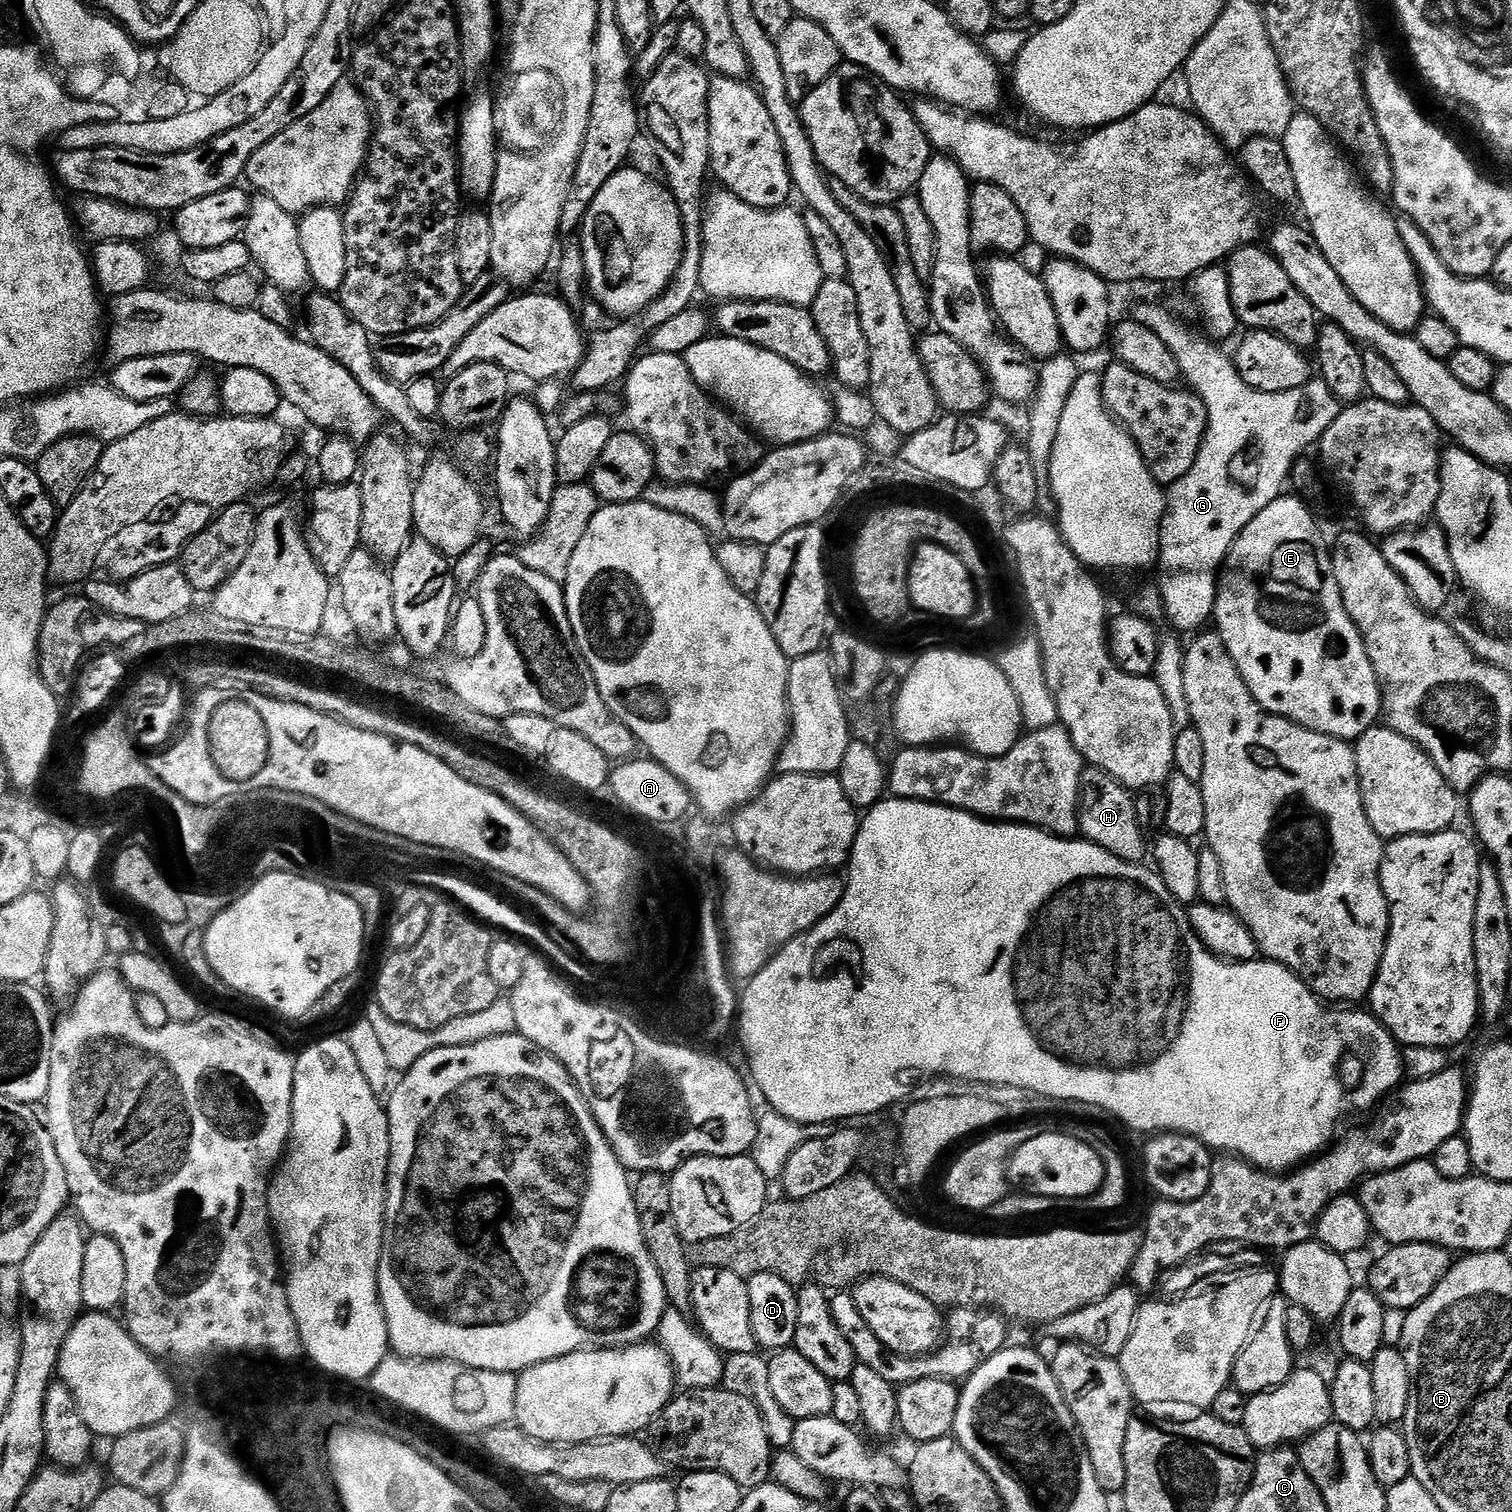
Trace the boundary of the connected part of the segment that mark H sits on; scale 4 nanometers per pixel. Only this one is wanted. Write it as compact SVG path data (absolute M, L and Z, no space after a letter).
M1088 766L1082 774L1079 835L1131 864L1141 863L1150 852L1149 841L1148 844L1144 841L1145 829L1138 822L1135 795L1100 768Z

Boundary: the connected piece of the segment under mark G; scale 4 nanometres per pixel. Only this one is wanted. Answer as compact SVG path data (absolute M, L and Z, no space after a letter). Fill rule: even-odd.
M1140 303L1136 305L1132 311L1132 318L1142 326L1149 327L1158 338L1161 339L1170 352L1174 354L1174 358L1178 361L1178 370L1181 377L1186 381L1187 387L1195 392L1197 396L1202 398L1202 402L1208 407L1208 429L1204 435L1202 446L1198 450L1198 458L1194 462L1194 466L1187 472L1178 482L1174 482L1167 489L1166 503L1164 505L1164 520L1160 524L1160 558L1158 561L1158 569L1160 568L1160 600L1164 603L1164 616L1177 628L1180 632L1192 632L1196 634L1205 627L1204 624L1213 619L1212 611L1214 610L1214 602L1216 601L1216 582L1218 573L1224 566L1224 560L1228 556L1228 551L1234 546L1234 542L1238 538L1238 534L1242 534L1242 530L1246 530L1246 526L1250 526L1250 522L1254 522L1254 518L1258 514L1262 514L1262 510L1266 510L1266 506L1270 506L1270 502L1274 502L1285 491L1284 483L1287 482L1288 476L1293 475L1294 469L1301 459L1300 456L1308 447L1315 445L1322 438L1322 434L1330 426L1330 422L1334 422L1334 418L1338 418L1341 402L1335 394L1330 390L1330 386L1326 386L1326 382L1319 378L1313 378L1308 383L1298 386L1298 390L1286 390L1285 392L1263 392L1262 390L1254 390L1250 386L1246 386L1246 382L1242 382L1242 378L1238 374L1235 366L1229 367L1228 372L1212 372L1211 364L1216 364L1223 358L1223 347L1217 346L1211 339L1205 335L1198 336L1190 327L1180 322L1175 316L1161 303Z

